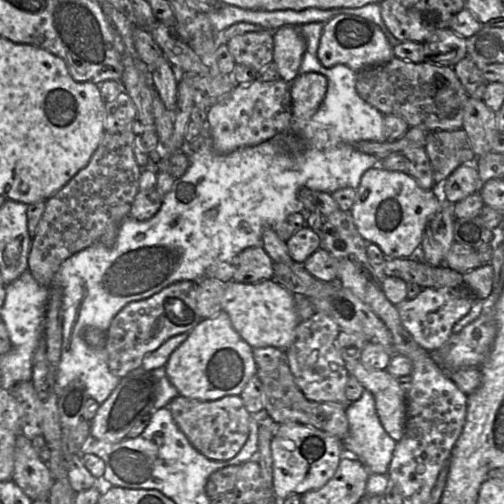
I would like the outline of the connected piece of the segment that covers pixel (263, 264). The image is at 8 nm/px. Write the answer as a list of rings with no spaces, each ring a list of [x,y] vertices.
[[[262,246],[246,248],[238,256],[239,264],[232,281],[257,283],[273,278],[274,262]]]

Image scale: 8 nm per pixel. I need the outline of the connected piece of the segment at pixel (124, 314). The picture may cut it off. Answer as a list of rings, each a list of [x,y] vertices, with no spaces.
[[[179,281],[158,293],[124,306],[106,332],[107,362],[112,374],[122,378],[141,367],[143,359],[171,337],[190,332],[202,319],[197,310],[198,281]]]

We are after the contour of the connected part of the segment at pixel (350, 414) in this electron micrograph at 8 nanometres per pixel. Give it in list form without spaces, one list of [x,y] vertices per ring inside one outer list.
[[[364,390],[359,400],[346,407],[345,415],[349,423],[350,435],[343,442],[344,450],[341,451],[341,459],[358,459],[369,473],[386,475],[396,443],[385,435],[380,426],[375,410],[373,395]]]

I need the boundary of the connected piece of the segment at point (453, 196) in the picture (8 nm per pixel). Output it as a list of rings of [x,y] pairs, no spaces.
[[[475,163],[461,165],[445,180],[443,188],[446,200],[455,204],[479,191],[481,184]]]

